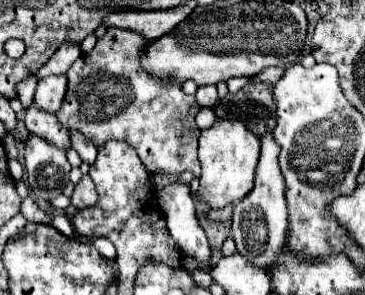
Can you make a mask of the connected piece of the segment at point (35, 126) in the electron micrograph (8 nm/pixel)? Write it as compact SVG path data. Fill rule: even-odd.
M31 104L27 108L27 114L25 114L25 126L31 134L37 134L39 138L45 138L51 146L57 146L65 152L71 150L69 130L63 128L53 114L45 114Z

